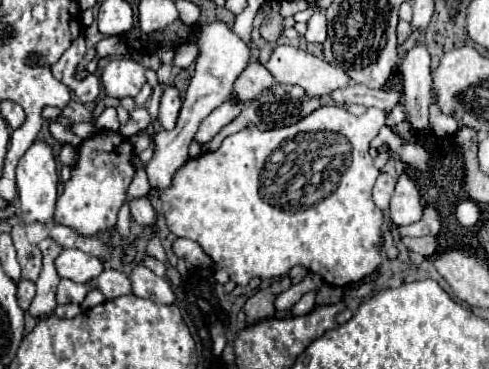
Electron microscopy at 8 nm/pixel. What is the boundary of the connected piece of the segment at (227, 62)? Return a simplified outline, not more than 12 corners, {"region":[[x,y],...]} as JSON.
{"region":[[223,22],[201,26],[177,124],[159,130],[145,166],[165,190],[199,124],[229,100],[249,64],[247,44]]}

